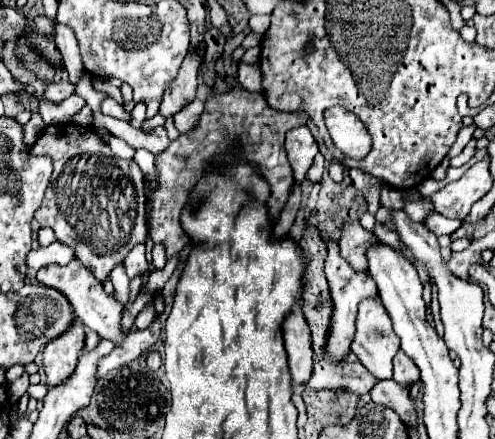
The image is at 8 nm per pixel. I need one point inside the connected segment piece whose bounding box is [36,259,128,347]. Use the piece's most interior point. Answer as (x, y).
(100, 312)

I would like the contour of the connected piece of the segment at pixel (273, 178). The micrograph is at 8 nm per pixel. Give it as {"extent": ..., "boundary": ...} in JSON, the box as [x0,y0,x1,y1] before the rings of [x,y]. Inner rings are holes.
{"extent":[144,85,308,259],"boundary":[[[236,85],[228,89],[226,93],[212,93],[206,103],[204,103],[204,113],[200,115],[200,121],[190,133],[180,135],[176,141],[172,141],[162,153],[156,155],[156,171],[160,177],[160,185],[156,189],[150,187],[148,179],[144,181],[146,189],[146,205],[150,207],[146,223],[148,223],[148,233],[152,243],[160,243],[166,249],[166,259],[172,259],[178,251],[182,251],[190,239],[184,235],[180,227],[180,209],[188,201],[188,191],[194,187],[196,179],[202,175],[206,165],[222,151],[226,151],[234,137],[242,143],[244,159],[252,165],[260,167],[260,173],[268,179],[270,183],[270,199],[268,199],[268,209],[270,217],[278,219],[280,209],[286,205],[290,187],[294,185],[292,177],[292,167],[286,159],[284,151],[284,139],[286,133],[294,127],[306,125],[308,115],[304,111],[278,111],[274,107],[268,107],[268,101],[260,97],[260,93],[252,93],[244,89],[242,85]],[[278,145],[278,165],[272,165],[270,157],[274,155],[274,147]]]}

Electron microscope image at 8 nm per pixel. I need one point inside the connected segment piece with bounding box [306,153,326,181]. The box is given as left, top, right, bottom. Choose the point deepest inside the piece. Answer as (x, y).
(317, 169)

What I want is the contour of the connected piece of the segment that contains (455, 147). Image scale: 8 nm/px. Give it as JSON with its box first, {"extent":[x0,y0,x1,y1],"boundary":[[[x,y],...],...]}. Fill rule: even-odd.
{"extent":[447,124,477,158],"boundary":[[[475,124],[463,126],[457,135],[457,139],[451,146],[447,156],[453,158],[460,154],[467,143],[472,139],[474,131],[477,129]]]}

